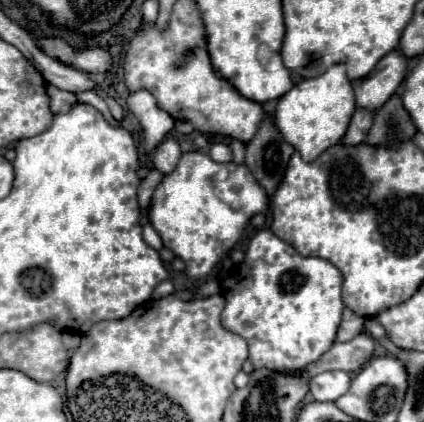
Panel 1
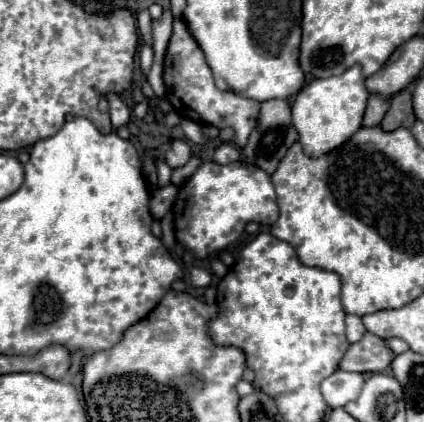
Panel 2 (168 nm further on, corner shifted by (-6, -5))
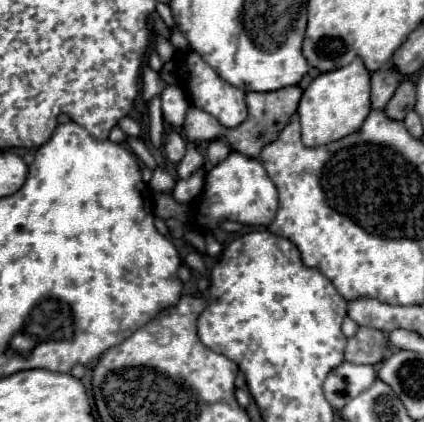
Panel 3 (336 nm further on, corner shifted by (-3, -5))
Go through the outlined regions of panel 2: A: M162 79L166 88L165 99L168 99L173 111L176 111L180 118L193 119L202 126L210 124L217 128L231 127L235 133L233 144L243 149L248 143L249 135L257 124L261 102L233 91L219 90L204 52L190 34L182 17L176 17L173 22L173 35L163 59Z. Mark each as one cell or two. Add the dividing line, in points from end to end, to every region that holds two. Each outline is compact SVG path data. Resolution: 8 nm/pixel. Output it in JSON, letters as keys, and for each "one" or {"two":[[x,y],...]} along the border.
{"A":"one"}

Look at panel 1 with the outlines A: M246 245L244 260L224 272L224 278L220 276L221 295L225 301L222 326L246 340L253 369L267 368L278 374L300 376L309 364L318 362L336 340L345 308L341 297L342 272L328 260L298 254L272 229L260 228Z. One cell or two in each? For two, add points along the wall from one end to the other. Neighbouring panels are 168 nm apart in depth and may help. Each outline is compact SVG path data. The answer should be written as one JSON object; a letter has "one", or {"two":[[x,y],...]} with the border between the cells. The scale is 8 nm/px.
{"A":"one"}

